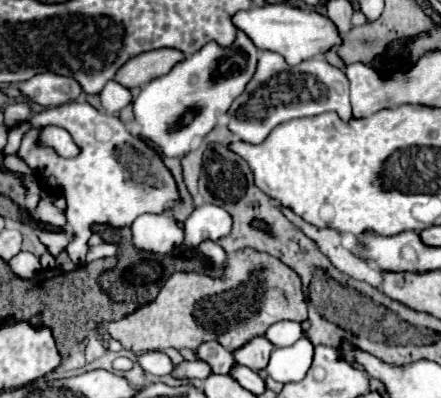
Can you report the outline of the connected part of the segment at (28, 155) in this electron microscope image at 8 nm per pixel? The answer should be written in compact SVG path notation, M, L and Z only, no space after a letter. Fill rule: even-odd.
M72 101L40 111L30 117L28 123L28 135L24 135L16 155L36 173L42 189L66 199L66 225L76 235L76 239L68 244L66 252L75 265L86 263L88 252L84 249L84 243L90 237L92 225L98 223L124 229L130 227L136 217L144 213L162 215L172 203L180 201L176 179L164 165L162 157L144 139L134 137L120 117L98 111L90 103ZM50 125L66 129L80 147L80 155L64 159L58 157L52 147L44 147L40 143L40 133ZM78 247L82 252L78 251Z

